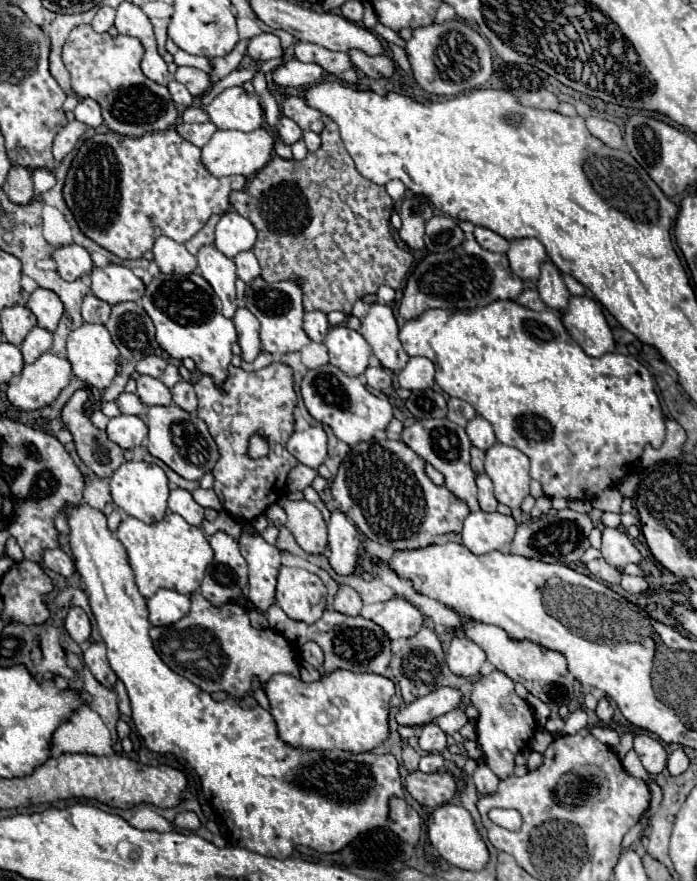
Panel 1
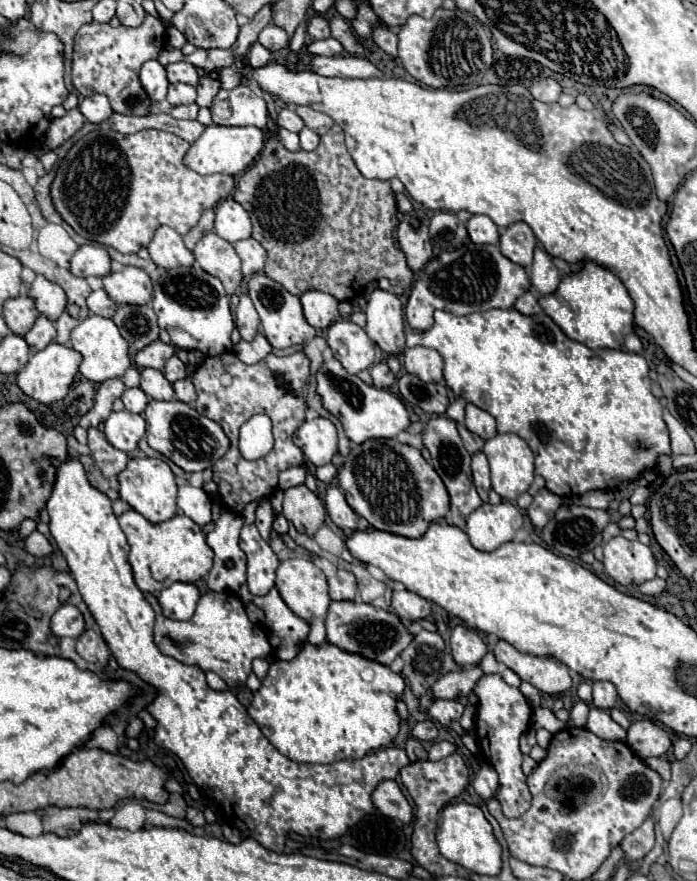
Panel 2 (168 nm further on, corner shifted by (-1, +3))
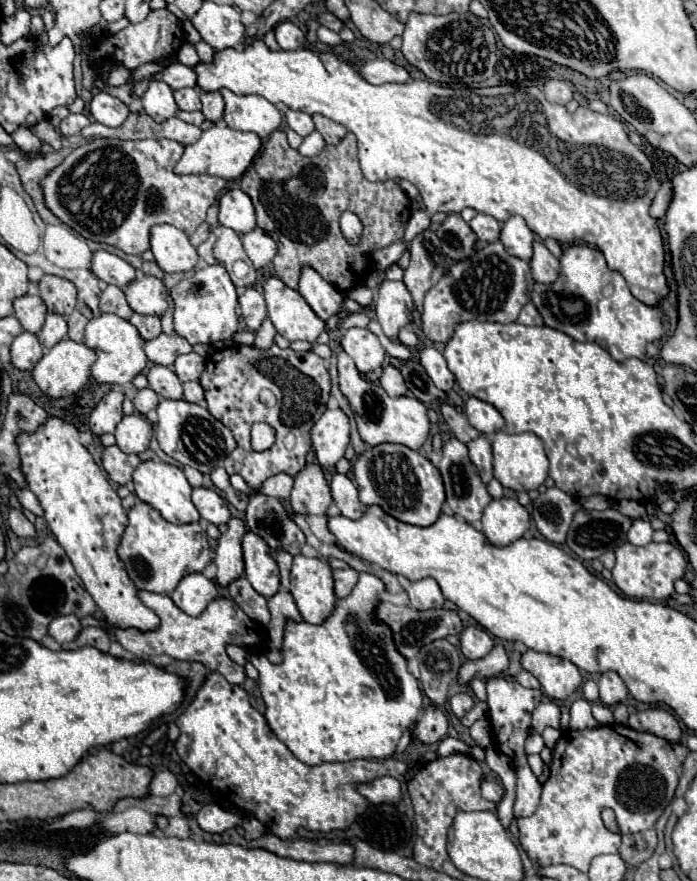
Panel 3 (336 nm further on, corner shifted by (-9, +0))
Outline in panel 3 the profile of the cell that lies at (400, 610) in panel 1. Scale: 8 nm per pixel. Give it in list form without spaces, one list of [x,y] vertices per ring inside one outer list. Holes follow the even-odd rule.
[[[423,578],[411,584],[411,588],[407,590],[411,606],[415,610],[429,610],[429,608],[437,608],[443,606],[445,598],[441,594],[439,584],[433,578]]]

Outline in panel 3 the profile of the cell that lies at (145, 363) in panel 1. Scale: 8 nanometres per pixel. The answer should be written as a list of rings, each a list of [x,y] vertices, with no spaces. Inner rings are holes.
[[[159,334],[157,338],[145,342],[145,354],[151,362],[155,364],[163,364],[163,366],[171,366],[175,362],[177,356],[181,354],[189,354],[193,348],[191,344],[175,334]]]

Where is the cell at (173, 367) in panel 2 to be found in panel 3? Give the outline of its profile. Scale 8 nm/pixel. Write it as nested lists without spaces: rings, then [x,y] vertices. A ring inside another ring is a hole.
[[[189,352],[189,354],[183,354],[175,360],[173,364],[173,372],[179,376],[181,382],[187,382],[187,380],[199,380],[201,372],[205,368],[205,358],[195,354],[195,352]]]

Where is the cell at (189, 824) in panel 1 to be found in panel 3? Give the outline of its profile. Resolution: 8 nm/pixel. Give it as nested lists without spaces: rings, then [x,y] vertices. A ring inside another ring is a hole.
[[[205,804],[199,812],[197,812],[197,822],[205,832],[225,832],[227,828],[233,828],[235,824],[241,824],[241,818],[223,810],[217,804]]]

